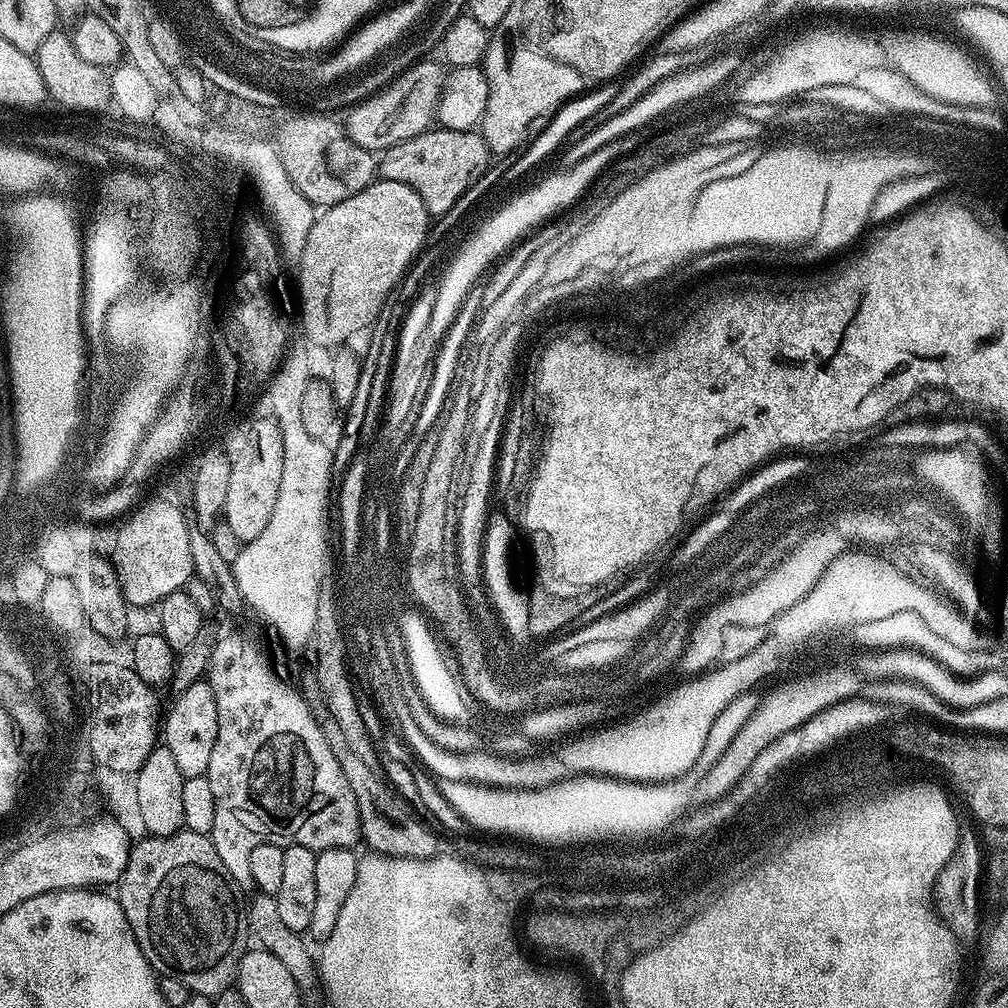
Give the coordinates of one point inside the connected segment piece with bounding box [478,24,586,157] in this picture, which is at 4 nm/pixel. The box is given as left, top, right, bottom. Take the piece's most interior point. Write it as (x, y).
(523, 87)

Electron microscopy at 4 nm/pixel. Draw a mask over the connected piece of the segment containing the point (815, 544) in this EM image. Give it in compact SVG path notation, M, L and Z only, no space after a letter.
M830 530L828 536L812 536L800 550L796 550L796 558L792 558L792 562L788 560L786 564L782 564L778 572L774 572L759 587L754 587L752 594L744 592L731 595L730 604L725 608L726 618L734 618L734 625L738 627L764 628L773 623L782 611L790 609L807 595L831 561L848 550L848 536L850 534L840 534L840 530Z

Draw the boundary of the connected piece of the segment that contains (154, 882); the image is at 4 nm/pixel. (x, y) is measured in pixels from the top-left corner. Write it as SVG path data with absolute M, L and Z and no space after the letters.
M181 830L172 836L148 836L143 839L140 841L137 839L133 843L132 853L128 856L128 866L118 881L118 889L120 888L118 899L120 901L120 908L126 914L126 922L134 934L142 954L148 959L148 963L152 965L153 972L161 977L169 976L170 978L178 978L178 982L186 982L188 989L195 995L215 998L215 996L222 994L227 988L233 987L236 984L236 975L240 969L240 963L245 952L249 951L250 948L245 893L234 882L234 878L230 878L230 870L226 870L226 866L222 866L222 858L218 858L218 850L214 850L212 841L208 836Z

